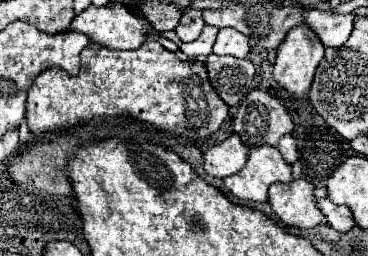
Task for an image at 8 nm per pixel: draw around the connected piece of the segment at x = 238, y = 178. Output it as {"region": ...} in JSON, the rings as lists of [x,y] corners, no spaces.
{"region":[[[263,144],[253,148],[247,164],[223,182],[241,200],[267,202],[267,190],[271,184],[291,180],[291,164],[283,160],[277,146]]]}

